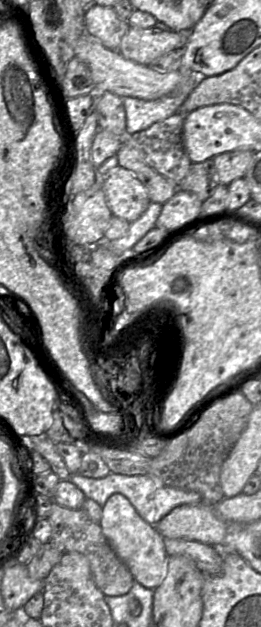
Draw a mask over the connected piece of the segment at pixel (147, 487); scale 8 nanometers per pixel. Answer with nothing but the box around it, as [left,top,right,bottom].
[70,473,202,526]

